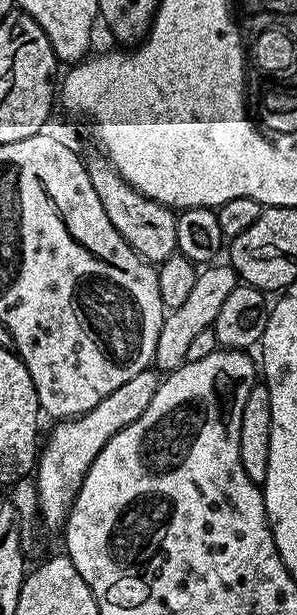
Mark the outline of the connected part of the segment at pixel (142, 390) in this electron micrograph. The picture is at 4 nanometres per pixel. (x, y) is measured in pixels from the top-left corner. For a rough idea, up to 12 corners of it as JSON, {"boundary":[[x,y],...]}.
{"boundary":[[148,370],[58,421],[33,479],[42,523],[62,529],[89,466],[159,389]]}

